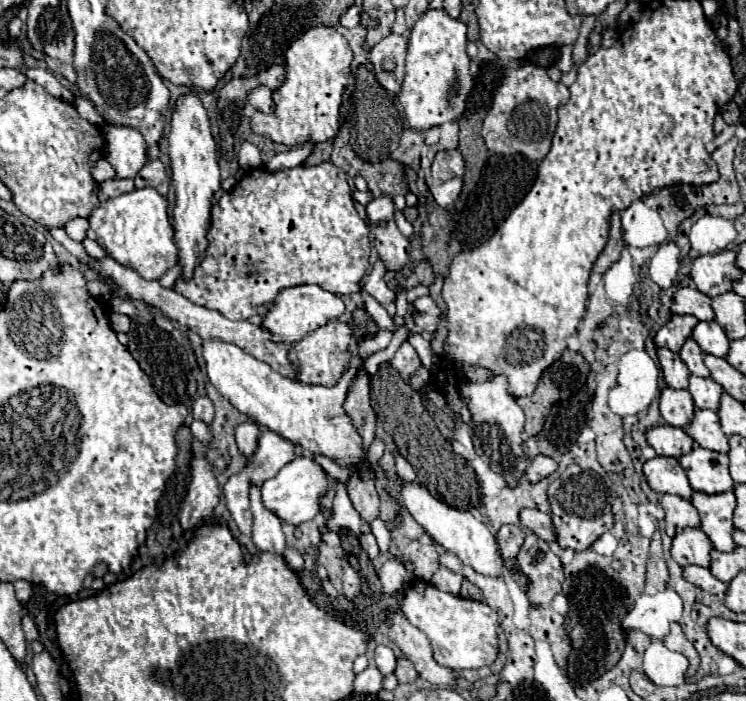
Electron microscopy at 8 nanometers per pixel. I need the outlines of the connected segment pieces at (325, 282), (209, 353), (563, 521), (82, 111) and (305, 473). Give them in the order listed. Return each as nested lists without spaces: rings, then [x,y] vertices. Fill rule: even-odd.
[[[332,162],[318,166],[296,166],[280,172],[256,168],[226,192],[212,208],[212,226],[208,230],[208,250],[198,262],[190,280],[178,278],[174,290],[190,302],[216,310],[230,320],[248,320],[264,316],[282,288],[298,284],[318,284],[332,294],[362,292],[362,278],[370,270],[370,230],[358,216],[346,174]]]
[[[206,340],[202,342],[202,356],[206,360],[206,370],[212,386],[242,414],[254,418],[260,426],[266,426],[286,440],[300,444],[304,450],[310,450],[312,456],[328,456],[338,466],[350,470],[352,474],[358,468],[366,466],[374,472],[374,476],[382,476],[384,472],[370,462],[368,452],[364,452],[362,436],[356,430],[352,418],[344,410],[346,390],[354,380],[354,374],[364,364],[360,354],[352,356],[350,368],[342,374],[336,386],[308,386],[292,378],[284,378],[274,372],[266,362],[252,358],[252,354],[240,350],[236,344],[222,340]]]
[[[576,464],[568,466],[562,476],[548,486],[548,502],[560,548],[572,548],[576,552],[588,550],[604,532],[612,528],[614,514],[610,506],[610,490],[594,470],[584,470]]]
[[[76,98],[74,106],[76,106],[78,114],[80,114],[84,120],[88,120],[88,122],[92,122],[92,124],[96,124],[96,126],[102,126],[102,124],[104,124],[104,118],[96,112],[92,100],[88,100],[88,98]]]
[[[300,456],[300,458],[292,460],[290,464],[286,464],[274,478],[270,478],[262,484],[262,502],[282,522],[298,526],[306,520],[312,520],[320,512],[320,508],[322,508],[320,498],[326,496],[328,488],[330,488],[330,484],[328,484],[328,474],[324,472],[324,468],[314,458]]]

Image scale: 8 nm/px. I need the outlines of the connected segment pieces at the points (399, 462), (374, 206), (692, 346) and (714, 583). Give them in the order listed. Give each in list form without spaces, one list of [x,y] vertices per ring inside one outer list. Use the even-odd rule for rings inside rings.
[[[400,450],[394,452],[394,460],[396,460],[396,473],[399,478],[406,480],[406,482],[416,480],[416,470],[414,470],[412,464],[400,454]]]
[[[382,194],[380,198],[374,198],[368,206],[366,206],[366,214],[368,214],[368,222],[388,222],[392,220],[394,214],[394,200],[388,194]]]
[[[688,338],[684,342],[684,346],[680,348],[678,354],[680,354],[682,362],[688,366],[690,374],[694,374],[694,376],[710,376],[708,368],[702,362],[702,350],[700,350],[700,346],[692,338]]]
[[[684,566],[682,568],[682,576],[684,576],[686,582],[690,582],[690,584],[694,584],[694,586],[698,586],[698,588],[710,592],[710,594],[716,594],[716,596],[726,594],[728,584],[718,580],[718,578],[714,578],[708,568],[702,568],[702,566]]]

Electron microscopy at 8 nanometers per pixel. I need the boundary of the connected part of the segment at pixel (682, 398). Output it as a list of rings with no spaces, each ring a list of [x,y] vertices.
[[[664,388],[660,396],[660,414],[670,426],[686,428],[694,416],[694,402],[688,390]]]

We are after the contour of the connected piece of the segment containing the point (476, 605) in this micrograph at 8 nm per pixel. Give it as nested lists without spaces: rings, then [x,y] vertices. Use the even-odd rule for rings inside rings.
[[[412,580],[404,588],[404,600],[400,606],[402,614],[422,630],[432,642],[434,658],[440,666],[448,666],[450,670],[470,670],[490,666],[498,654],[498,614],[484,602],[460,598],[448,592],[438,590],[434,584],[424,580]]]

